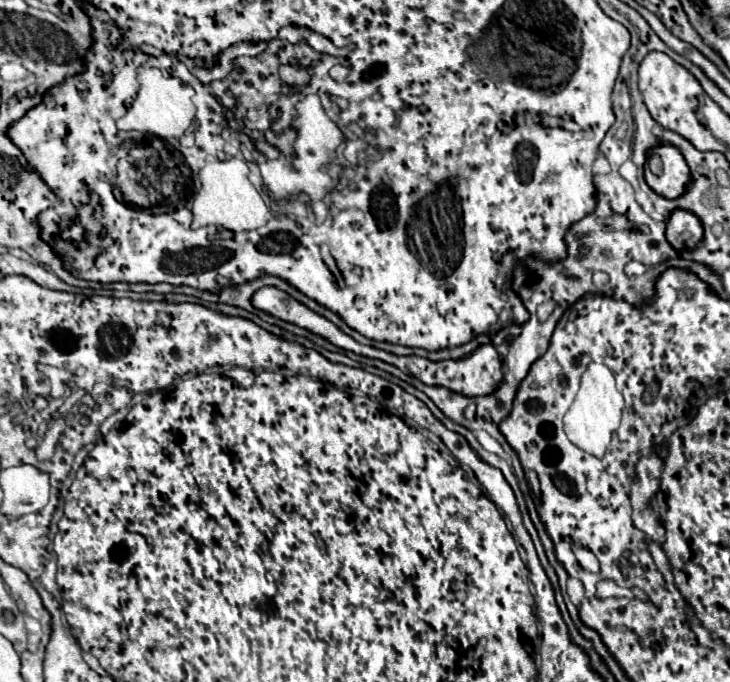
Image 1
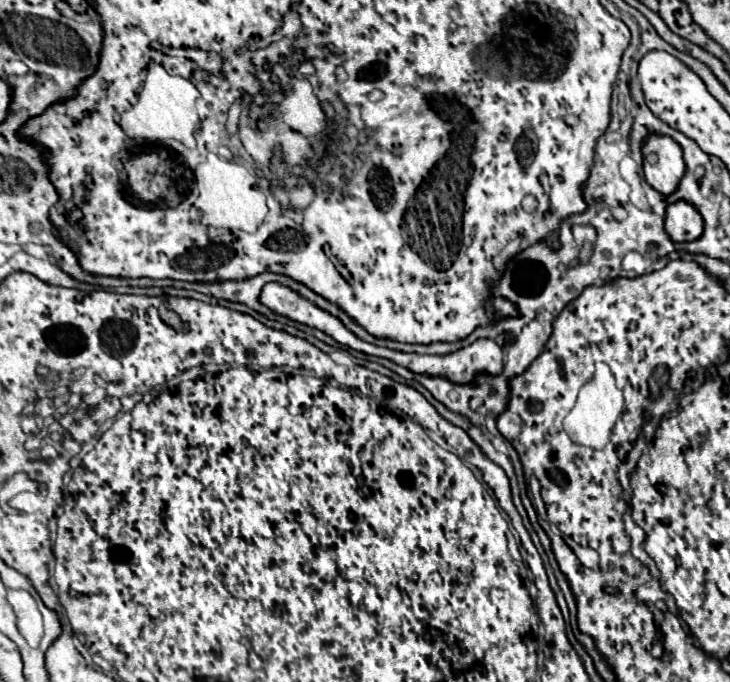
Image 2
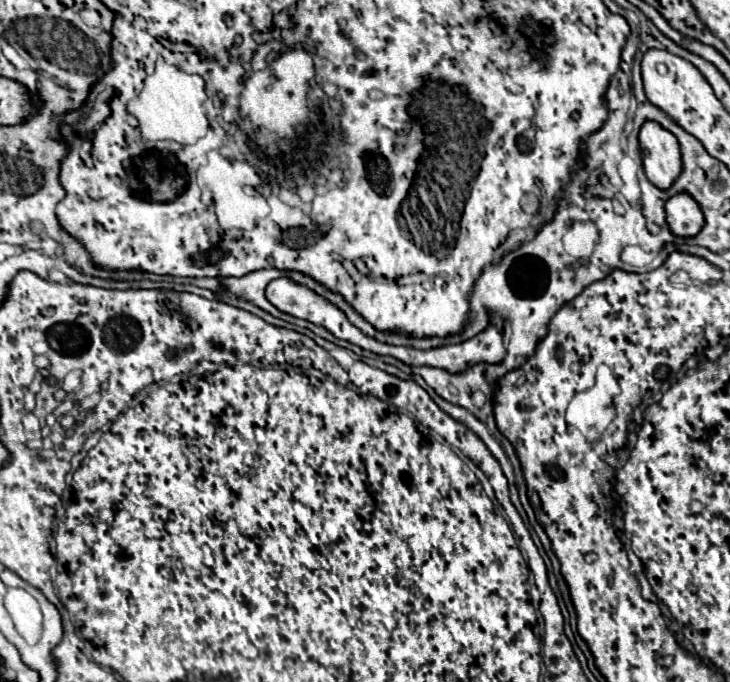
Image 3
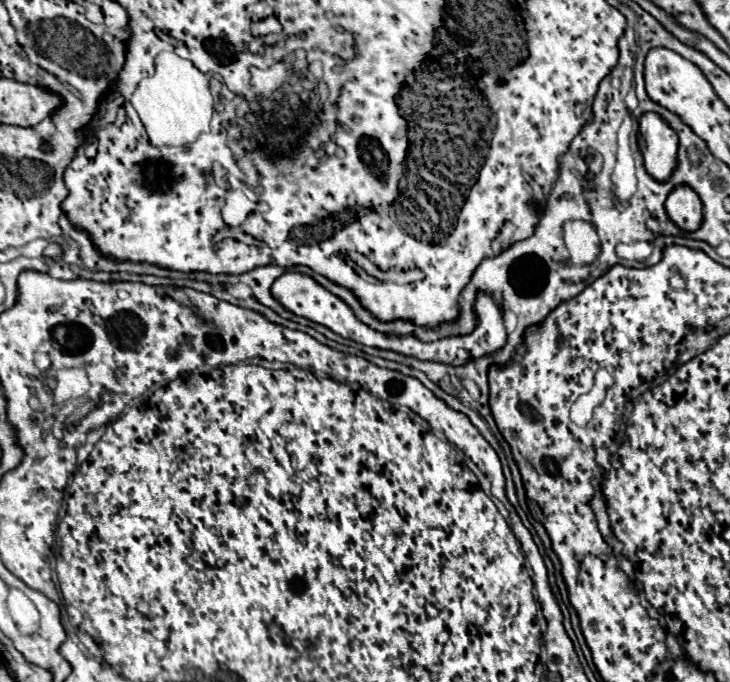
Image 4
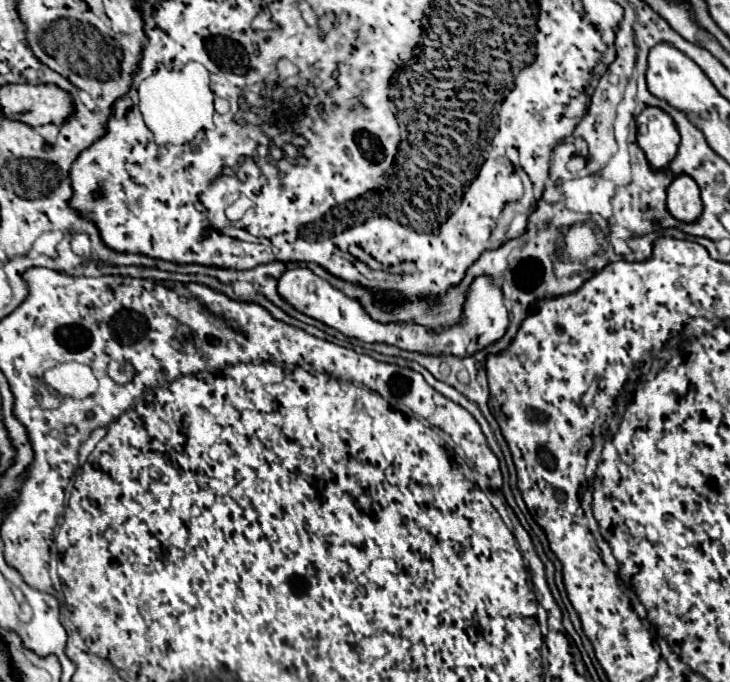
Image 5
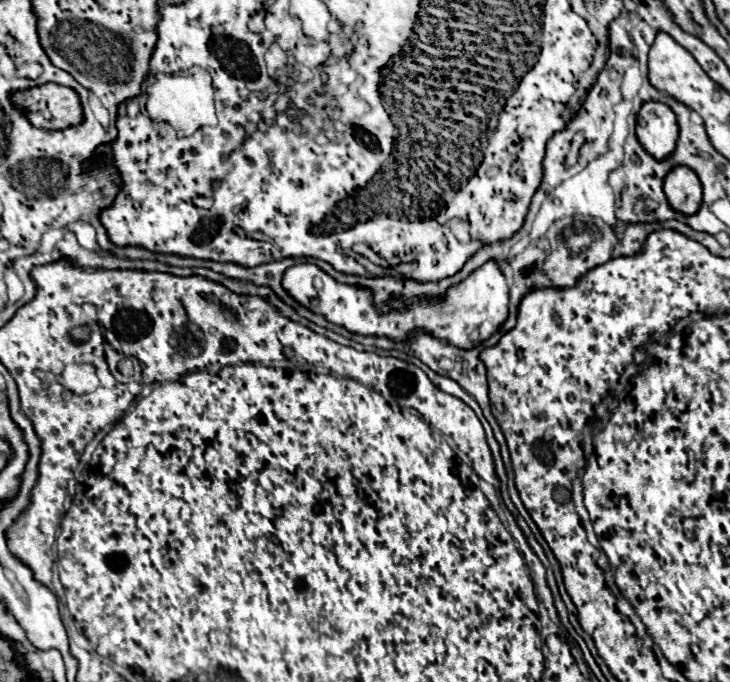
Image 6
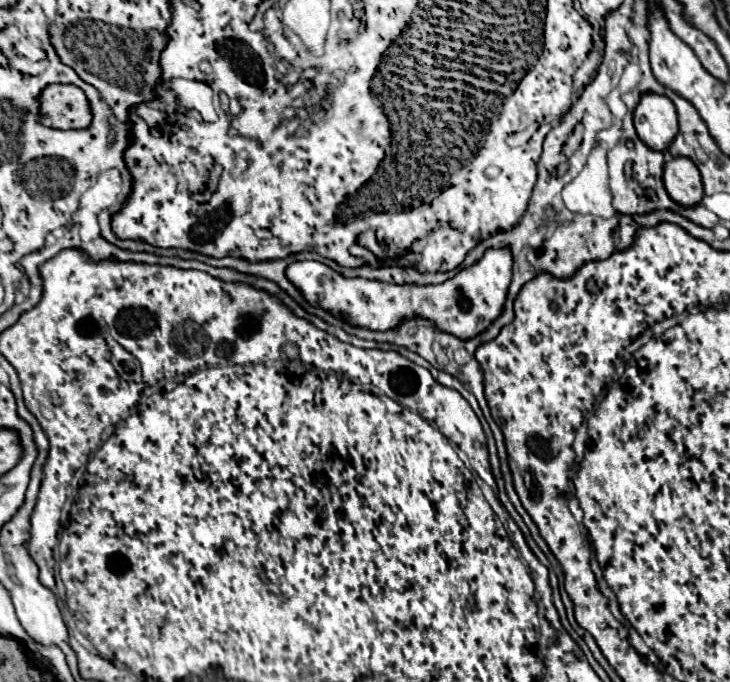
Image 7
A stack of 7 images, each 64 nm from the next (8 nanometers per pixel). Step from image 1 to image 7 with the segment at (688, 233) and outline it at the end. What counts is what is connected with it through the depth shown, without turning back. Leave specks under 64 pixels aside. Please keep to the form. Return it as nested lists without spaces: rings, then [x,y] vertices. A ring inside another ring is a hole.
[[[686,156],[668,158],[664,164],[664,186],[672,200],[682,206],[698,204],[704,196],[702,180],[696,164]]]

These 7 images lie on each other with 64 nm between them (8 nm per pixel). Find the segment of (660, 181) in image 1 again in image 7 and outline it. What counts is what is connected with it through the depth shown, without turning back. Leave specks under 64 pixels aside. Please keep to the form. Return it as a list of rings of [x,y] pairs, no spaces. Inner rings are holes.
[[[646,92],[634,110],[634,126],[652,150],[666,150],[678,132],[676,108],[670,98]]]

